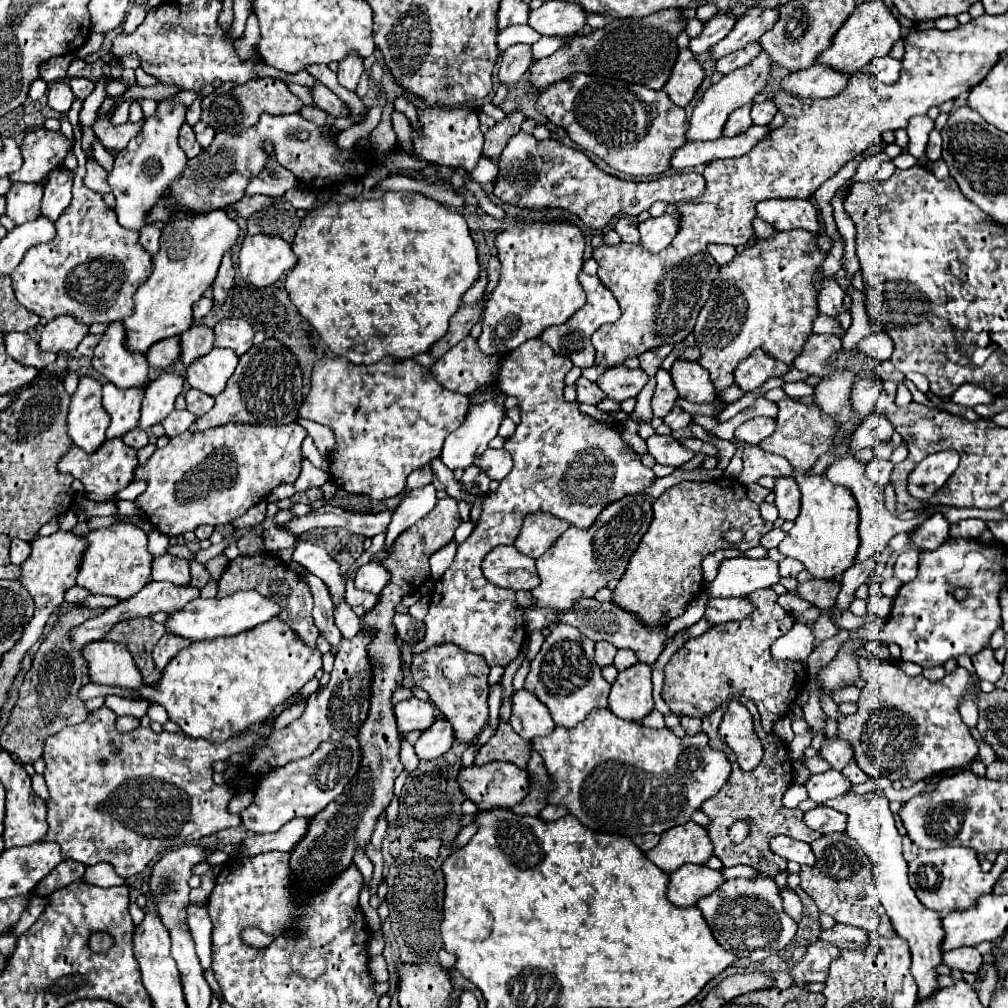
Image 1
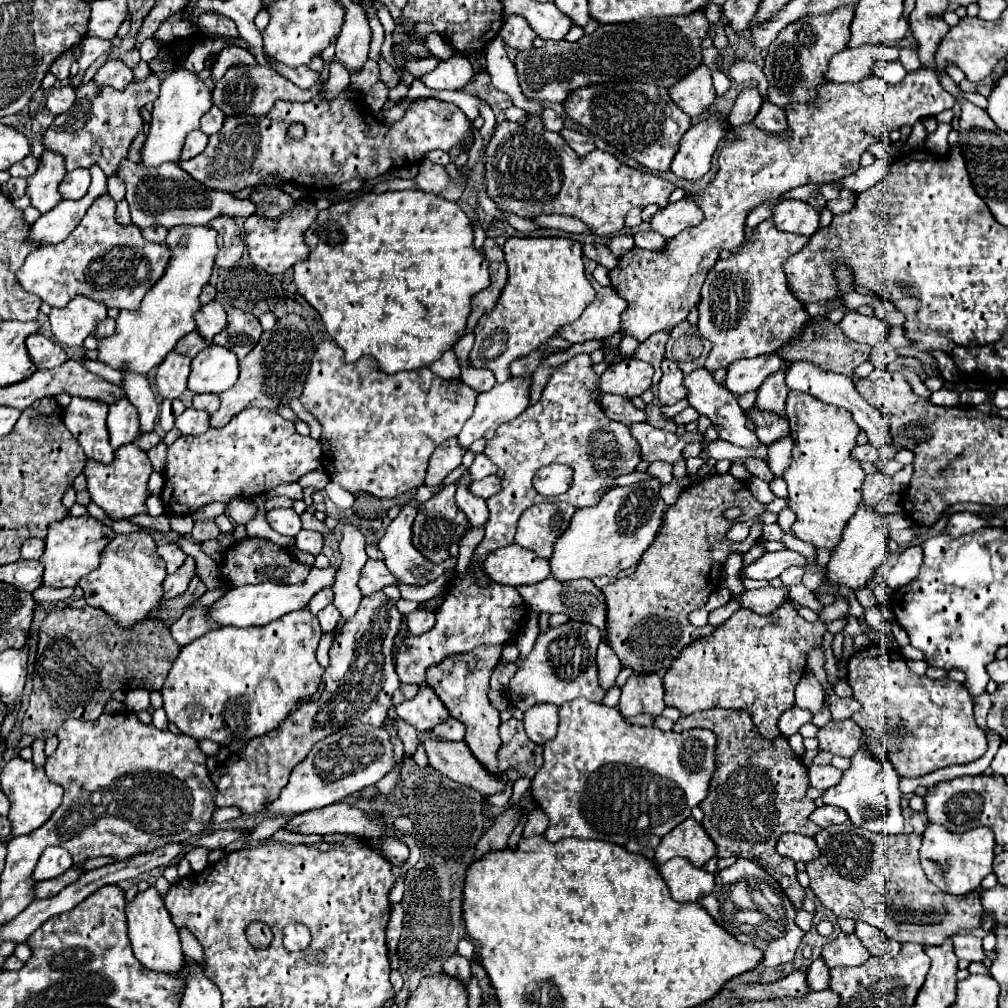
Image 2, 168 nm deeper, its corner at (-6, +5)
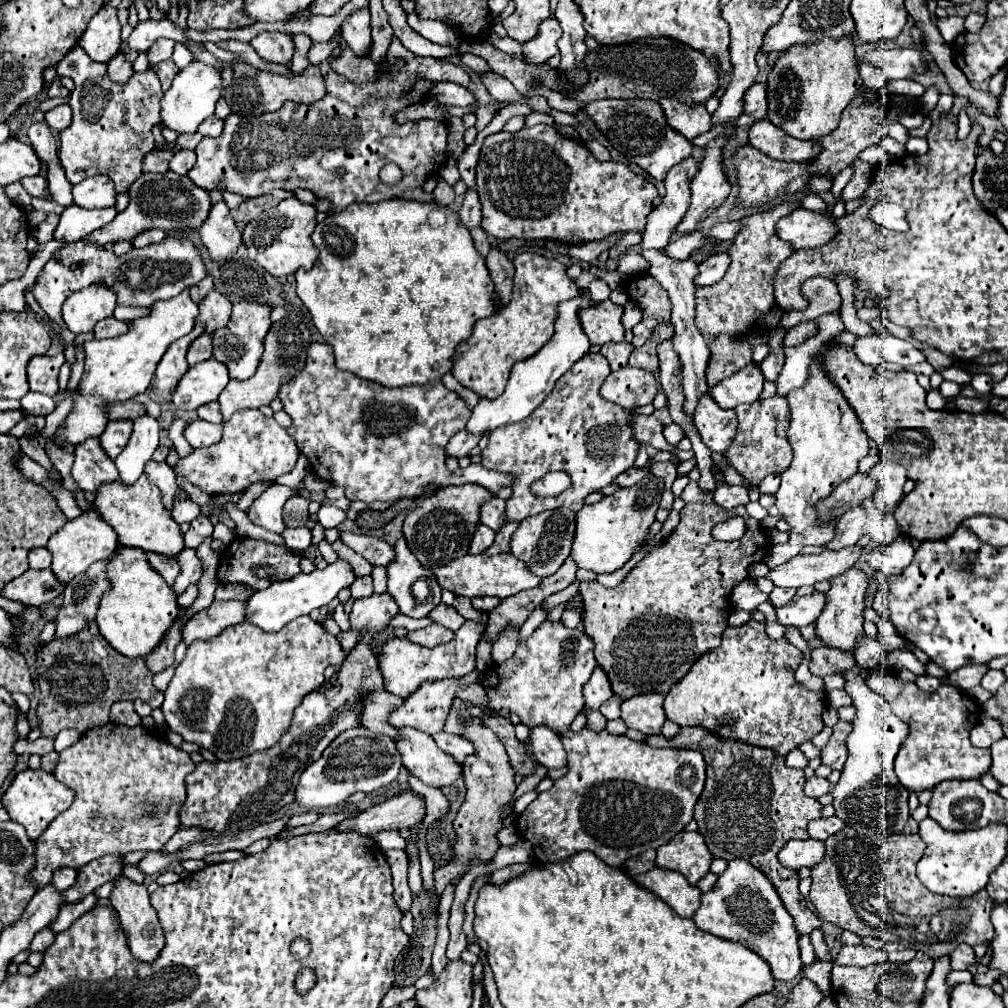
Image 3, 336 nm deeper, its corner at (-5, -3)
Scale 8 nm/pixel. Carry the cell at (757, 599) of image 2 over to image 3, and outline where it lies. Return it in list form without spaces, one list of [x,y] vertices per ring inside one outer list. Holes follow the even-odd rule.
[[[813,592],[811,596],[803,596],[803,598],[795,596],[787,606],[777,608],[777,620],[783,626],[803,628],[813,624],[819,618],[825,604],[827,604],[827,598],[821,592]]]

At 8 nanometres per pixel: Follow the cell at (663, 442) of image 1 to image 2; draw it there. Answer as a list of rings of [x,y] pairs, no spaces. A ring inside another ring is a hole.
[[[720,438],[714,440],[714,442],[702,444],[702,450],[706,450],[708,456],[714,458],[714,460],[730,460],[730,462],[736,462],[736,460],[742,460],[742,458],[748,458],[748,456],[766,460],[766,448],[760,448],[760,450],[744,450],[744,448],[738,448],[734,444],[728,444],[726,440],[720,440]]]

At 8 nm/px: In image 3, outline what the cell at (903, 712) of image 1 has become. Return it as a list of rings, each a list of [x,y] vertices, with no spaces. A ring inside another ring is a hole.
[[[871,670],[867,684],[887,700],[895,716],[909,724],[909,736],[895,758],[895,774],[905,788],[913,792],[933,790],[943,780],[979,780],[989,770],[989,750],[977,748],[969,740],[971,728],[979,722],[981,706],[967,692],[947,684],[941,684],[935,692],[923,692],[917,684],[903,682],[893,670]]]

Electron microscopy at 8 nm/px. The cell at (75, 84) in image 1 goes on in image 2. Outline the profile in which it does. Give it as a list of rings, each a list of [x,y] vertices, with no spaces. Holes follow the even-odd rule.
[[[110,60],[98,69],[92,80],[96,80],[96,84],[114,86],[118,90],[126,88],[126,84],[134,80],[134,76],[132,76],[132,70],[128,72],[124,68],[128,68],[128,66],[122,60]]]

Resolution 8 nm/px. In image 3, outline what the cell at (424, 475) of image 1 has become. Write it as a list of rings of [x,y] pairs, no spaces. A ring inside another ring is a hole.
[[[461,430],[461,432],[457,432],[457,434],[451,438],[451,442],[447,444],[447,454],[449,454],[449,456],[463,458],[463,456],[469,454],[469,450],[473,450],[473,448],[477,446],[477,442],[479,442],[481,438],[483,438],[483,434],[471,436],[471,432]]]

